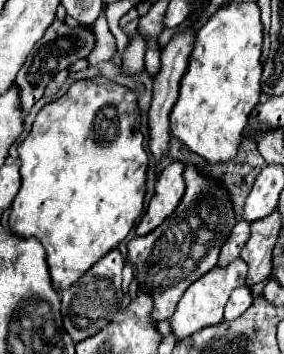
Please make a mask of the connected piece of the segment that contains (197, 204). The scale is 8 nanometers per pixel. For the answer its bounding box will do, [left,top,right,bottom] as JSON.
[128,165,236,319]

